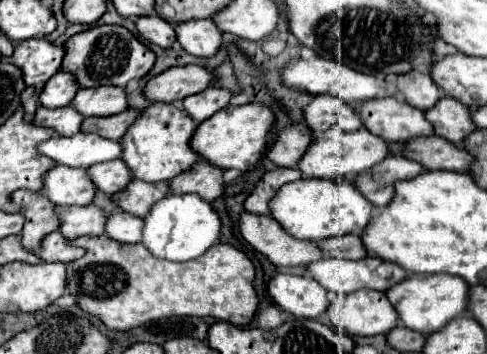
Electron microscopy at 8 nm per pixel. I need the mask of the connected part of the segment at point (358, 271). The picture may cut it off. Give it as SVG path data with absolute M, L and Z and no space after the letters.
M366 256L362 260L338 260L338 258L320 258L316 262L310 262L306 266L306 274L310 278L314 278L318 284L322 284L327 290L327 298L330 304L330 294L350 294L354 290L360 288L370 288L370 290L388 290L390 286L394 286L396 282L400 282L406 272L392 264L392 262L384 262L382 258L376 256Z

